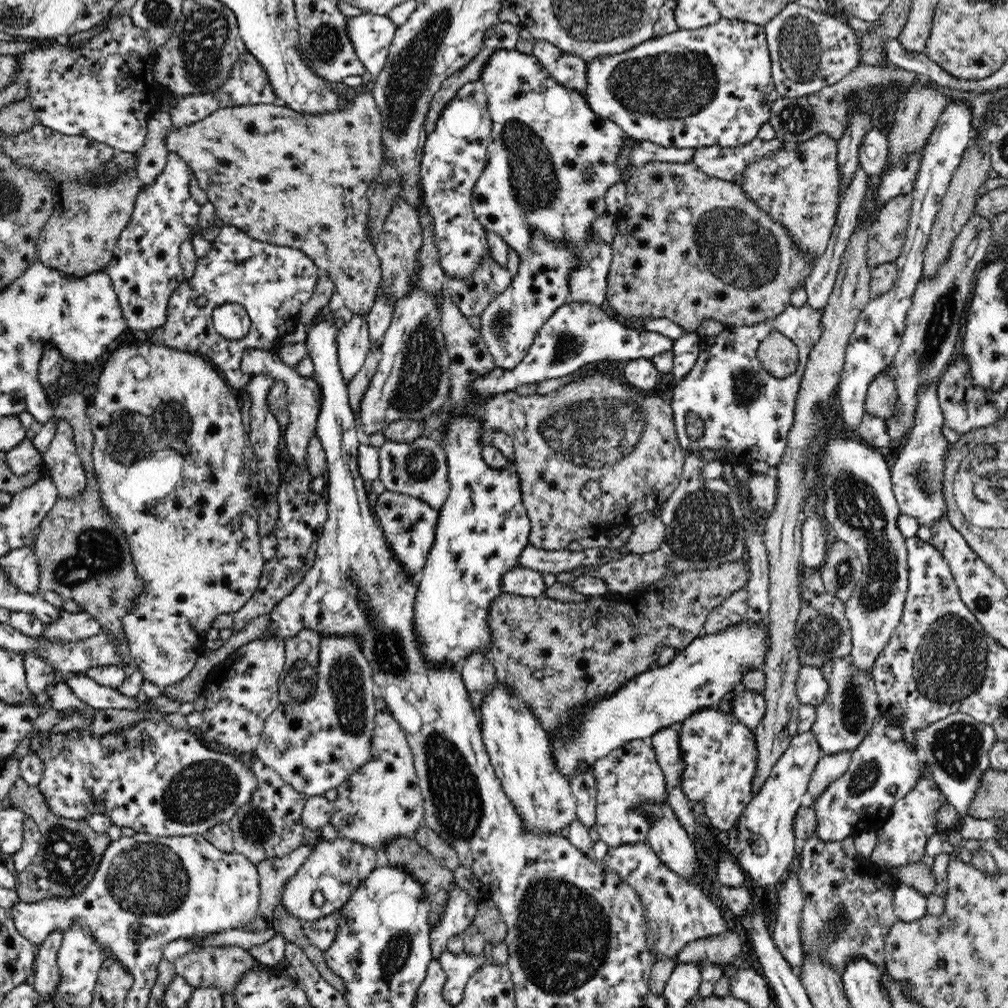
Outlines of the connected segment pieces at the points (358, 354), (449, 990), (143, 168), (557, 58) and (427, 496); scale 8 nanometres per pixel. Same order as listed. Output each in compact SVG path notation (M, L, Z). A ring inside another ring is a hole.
M354 314L353 319L338 330L338 361L347 382L362 370L370 352L371 342L365 320Z
M450 951L440 954L442 969L446 974L446 982L443 996L447 1002L457 1005L462 1001L463 993L470 978L473 978L483 967L494 961L488 960L486 953L478 954L462 953L452 954Z
M167 110L154 111L148 117L145 144L136 153L137 163L135 164L136 171L138 171L138 179L142 181L142 187L150 186L164 170L169 153L167 139L173 132L173 127L172 115Z
M535 40L532 49L535 58L545 66L551 78L569 89L585 89L588 63L582 57L564 52L546 40Z
M418 437L412 439L412 442L396 442L387 439L378 450L380 453L379 479L387 491L420 498L439 512L444 509L451 490L444 447L433 440Z

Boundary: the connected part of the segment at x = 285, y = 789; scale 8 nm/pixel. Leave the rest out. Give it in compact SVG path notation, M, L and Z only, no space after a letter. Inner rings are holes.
M254 754L249 756L249 760L250 769L258 779L258 790L252 796L250 805L238 808L238 813L230 820L229 825L235 850L256 865L270 858L288 856L304 842L304 832L307 828L302 823L302 810L308 796L294 790L280 774L265 766Z

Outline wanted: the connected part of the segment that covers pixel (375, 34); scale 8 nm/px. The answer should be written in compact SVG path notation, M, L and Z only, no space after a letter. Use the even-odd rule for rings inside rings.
M363 13L346 17L348 39L364 69L375 79L388 63L389 48L397 30L387 15Z

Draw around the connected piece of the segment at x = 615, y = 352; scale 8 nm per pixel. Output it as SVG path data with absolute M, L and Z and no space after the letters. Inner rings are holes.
M569 301L564 306L560 306L552 314L550 320L539 328L530 350L514 370L494 368L488 376L472 384L472 391L480 397L485 397L492 393L514 390L520 384L541 383L548 379L572 374L590 362L610 366L612 362L620 360L632 361L638 358L651 360L656 354L664 354L664 352L673 350L674 342L674 339L657 332L648 332L643 329L636 331L628 327L625 322L611 315L603 306Z

